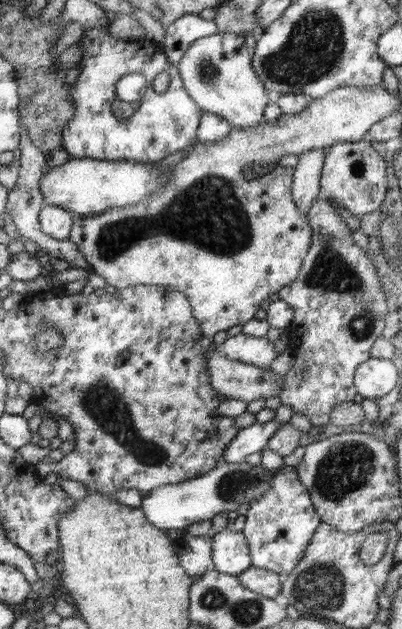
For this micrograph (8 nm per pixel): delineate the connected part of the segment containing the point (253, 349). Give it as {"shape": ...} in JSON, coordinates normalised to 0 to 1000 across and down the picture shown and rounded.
{"shape":[[[602,528],[577,536],[567,534],[547,555],[580,572],[669,587],[674,587],[674,576],[694,563],[682,544],[674,544],[664,534],[644,537]]]}

